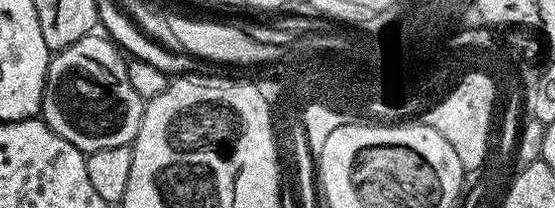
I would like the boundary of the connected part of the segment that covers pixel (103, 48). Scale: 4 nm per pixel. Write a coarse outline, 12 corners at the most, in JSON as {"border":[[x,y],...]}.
{"border":[[87,34],[48,59],[40,114],[91,152],[135,142],[125,55]]}

